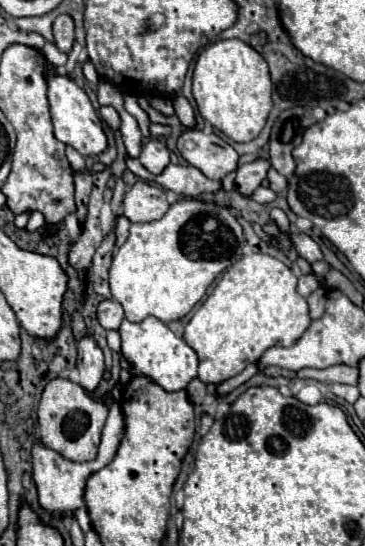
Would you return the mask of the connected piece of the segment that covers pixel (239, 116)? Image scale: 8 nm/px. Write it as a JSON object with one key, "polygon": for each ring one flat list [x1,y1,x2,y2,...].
{"polygon":[[238,39,214,41,206,45,194,65,192,91,200,115,236,143,258,137,272,109,272,81,264,57]]}

